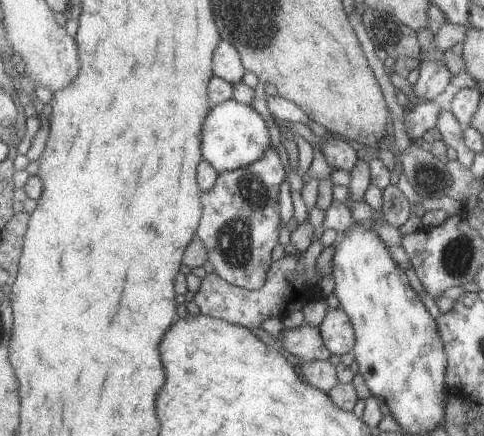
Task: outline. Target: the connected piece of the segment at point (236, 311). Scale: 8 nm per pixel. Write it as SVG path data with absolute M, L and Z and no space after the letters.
M305 219L290 233L290 244L296 247L296 255L285 255L279 261L272 261L268 267L266 281L258 290L246 290L228 284L220 276L206 273L201 279L200 288L194 293L194 304L198 306L200 314L244 328L260 328L266 317L284 318L292 311L301 311L307 303L317 297L316 286L308 285L308 277L304 271L304 252L310 247L313 228Z

